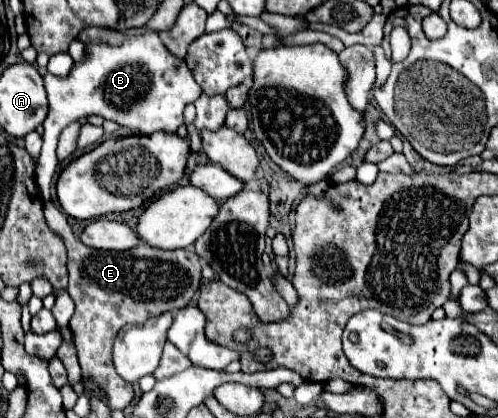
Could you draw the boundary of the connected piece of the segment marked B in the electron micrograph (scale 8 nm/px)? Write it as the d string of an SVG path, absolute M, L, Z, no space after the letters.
M156 31L126 35L120 45L110 45L100 39L88 41L84 59L74 63L66 77L46 73L44 87L48 91L50 109L44 121L44 145L36 167L36 183L44 203L51 200L50 188L56 159L54 151L58 145L58 135L66 125L90 115L100 115L104 119L116 121L122 127L136 129L142 135L154 131L174 133L184 123L184 107L200 97L200 87L192 79L186 61L172 55Z

